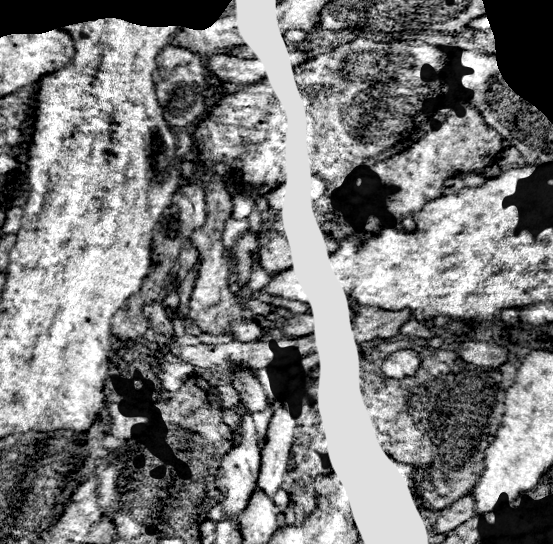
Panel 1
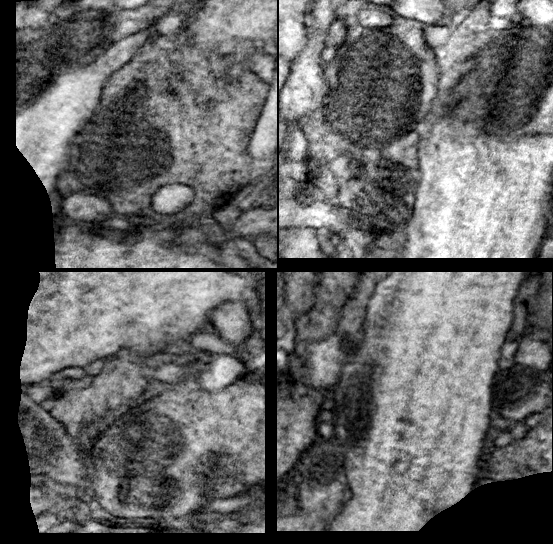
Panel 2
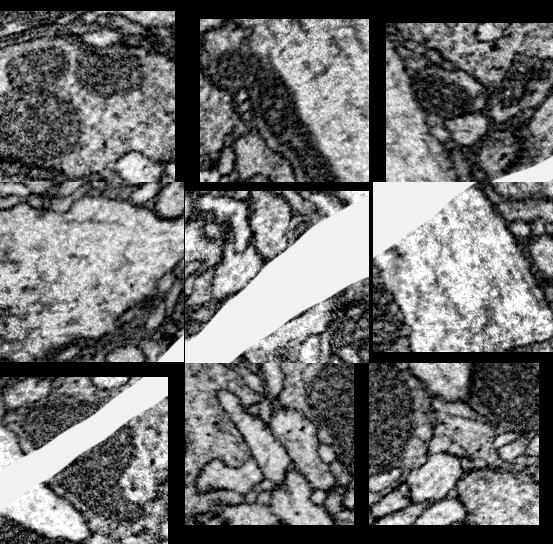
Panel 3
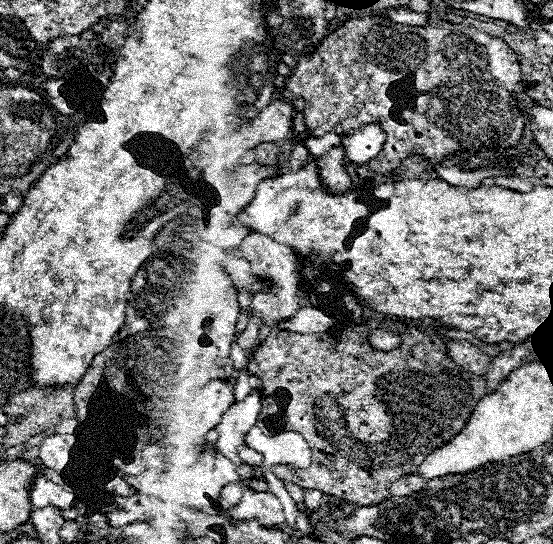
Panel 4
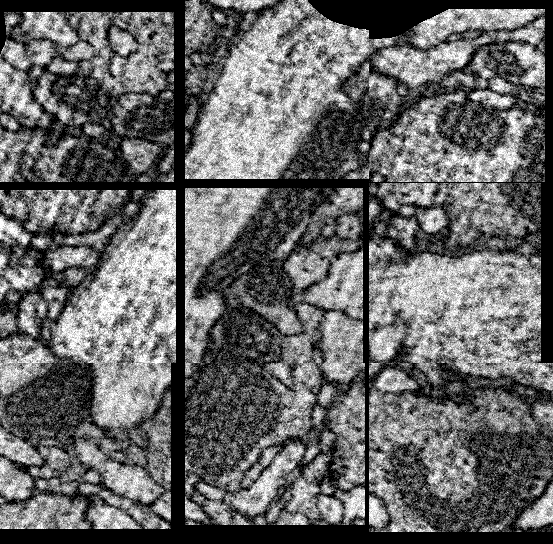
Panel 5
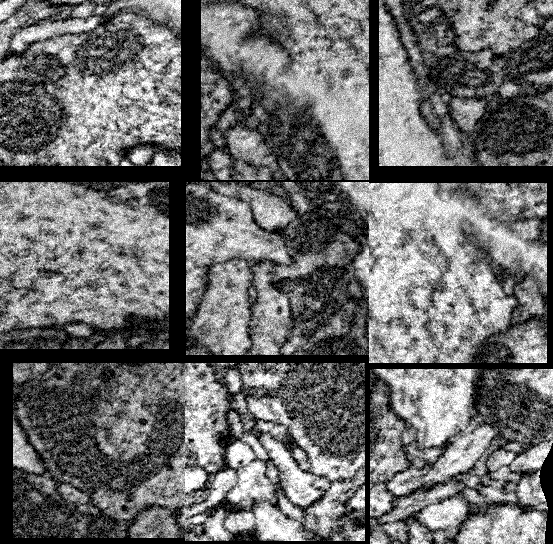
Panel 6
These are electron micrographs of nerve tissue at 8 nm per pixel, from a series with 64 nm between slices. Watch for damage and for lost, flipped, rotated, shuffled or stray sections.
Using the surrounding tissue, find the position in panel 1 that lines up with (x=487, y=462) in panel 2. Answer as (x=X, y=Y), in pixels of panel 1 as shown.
(x=24, y=114)

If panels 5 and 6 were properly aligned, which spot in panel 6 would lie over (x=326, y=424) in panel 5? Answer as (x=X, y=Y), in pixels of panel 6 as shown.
(x=233, y=401)

